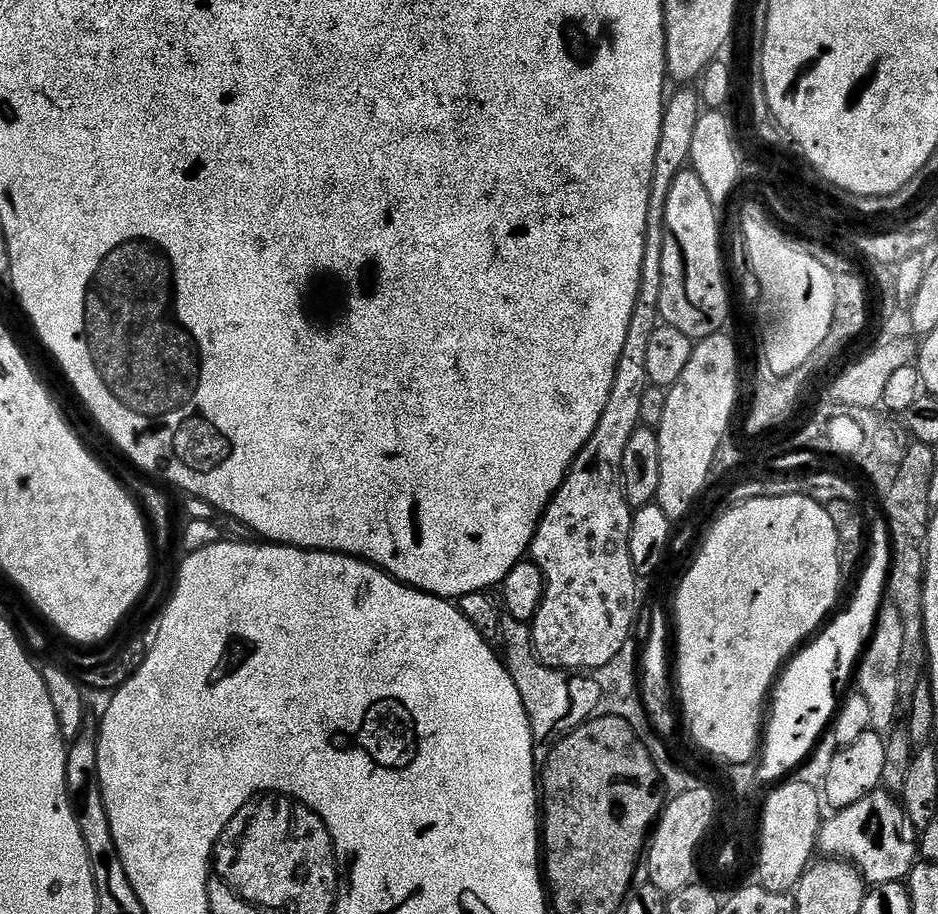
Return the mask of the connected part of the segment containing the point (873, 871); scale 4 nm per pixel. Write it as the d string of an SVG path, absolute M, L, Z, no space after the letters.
M884 791L871 792L854 802L854 806L833 811L832 817L829 820L827 817L820 825L819 851L824 851L825 857L852 864L872 886L907 881L920 855L918 829L910 822L899 799Z

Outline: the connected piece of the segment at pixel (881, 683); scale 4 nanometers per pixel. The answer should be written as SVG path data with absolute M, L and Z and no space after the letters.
M891 600L883 601L876 627L868 640L867 648L863 653L861 662L858 666L856 680L858 678L859 693L866 698L870 705L871 729L878 733L887 733L899 717L898 690L900 683L898 682L898 674L901 670L902 651L905 646L905 630L902 625L902 616Z

